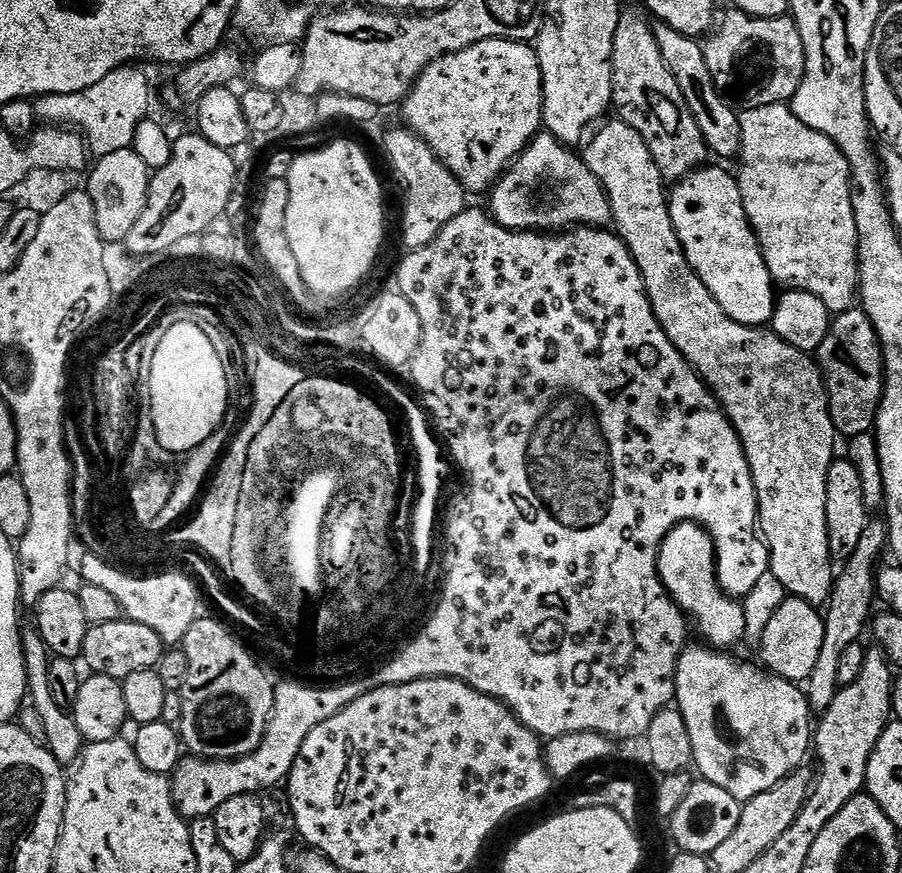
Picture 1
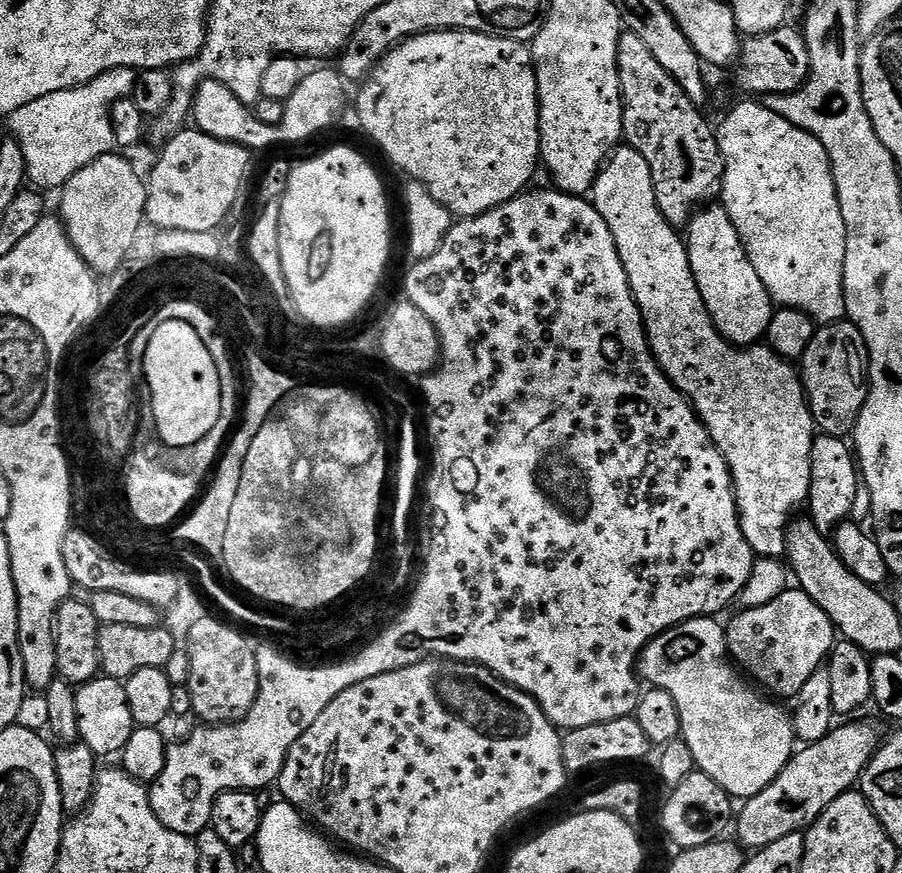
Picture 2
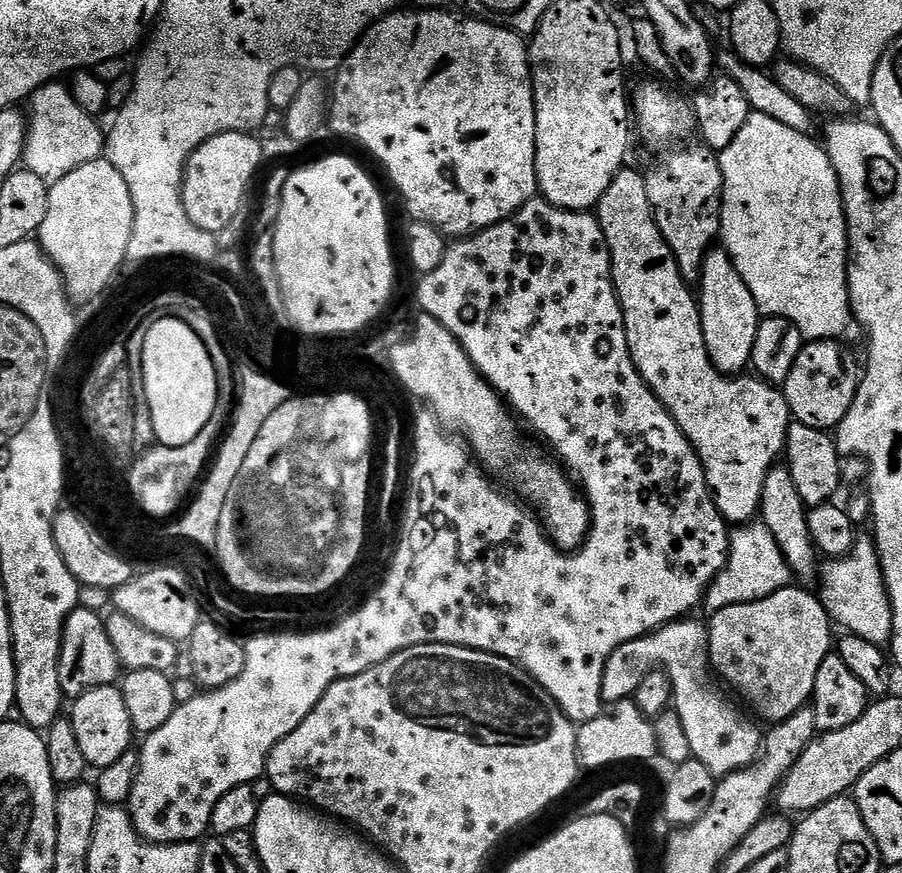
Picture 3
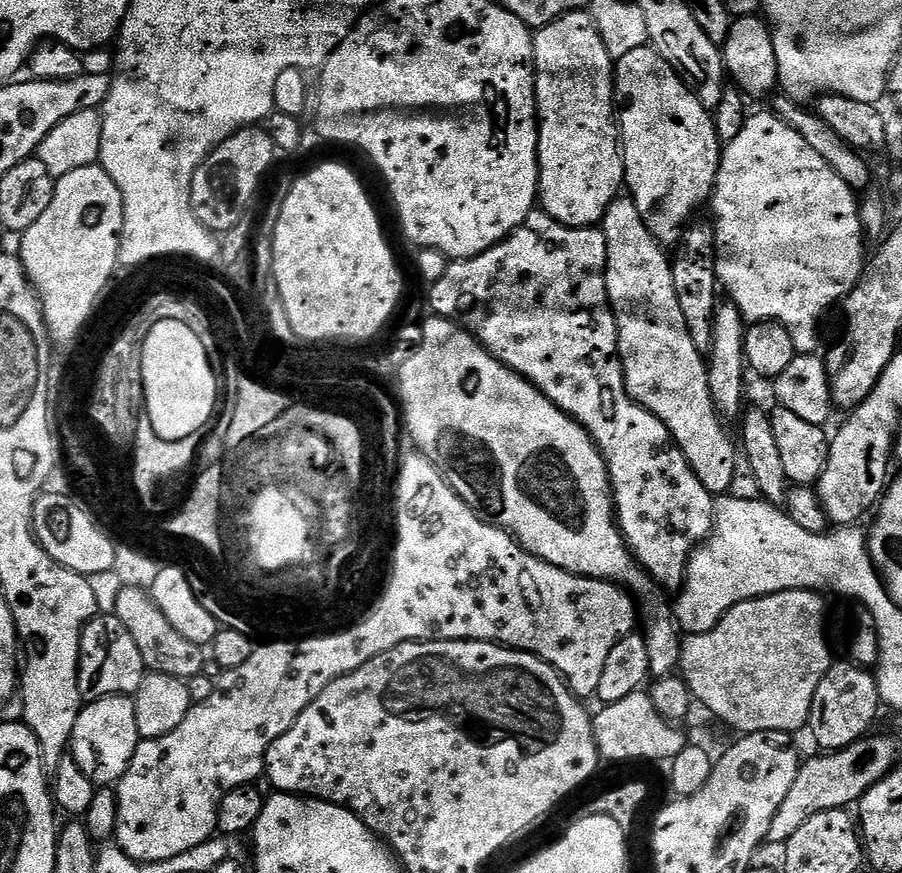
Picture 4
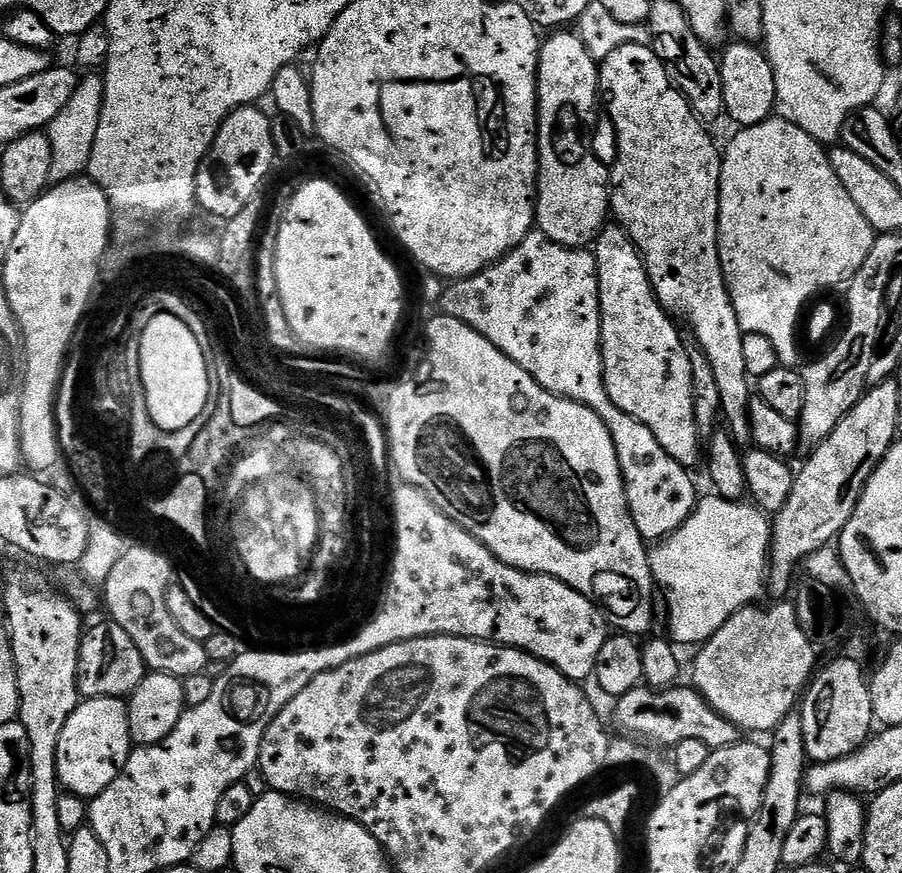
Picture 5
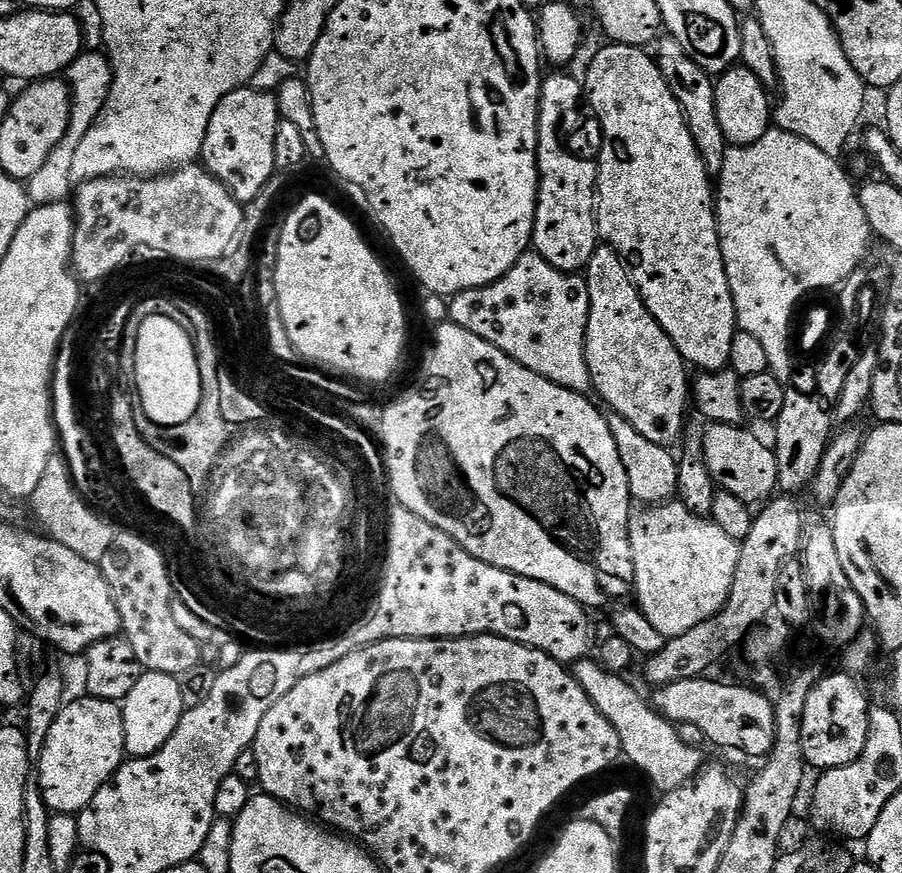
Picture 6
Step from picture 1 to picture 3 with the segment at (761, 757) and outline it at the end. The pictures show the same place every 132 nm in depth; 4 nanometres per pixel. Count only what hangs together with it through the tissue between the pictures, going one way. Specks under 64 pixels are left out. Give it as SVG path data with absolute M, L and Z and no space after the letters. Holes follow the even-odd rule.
M681 618L647 636L639 636L637 640L618 646L606 662L606 674L602 674L602 698L605 705L618 704L629 699L650 673L666 670L672 679L674 709L685 727L693 757L701 760L713 776L723 778L749 768L758 759L762 752L762 732L746 717L740 716L739 710L724 700L723 694L712 685L708 629L692 619L696 618Z

